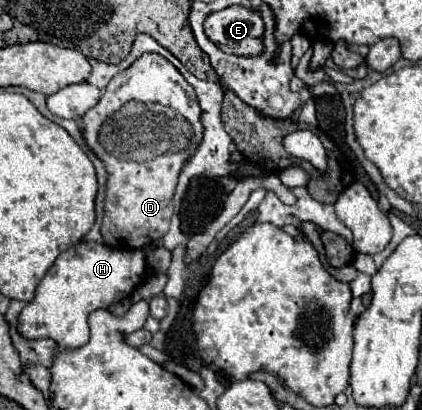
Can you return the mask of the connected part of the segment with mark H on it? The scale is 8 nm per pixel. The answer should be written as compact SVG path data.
M79 242L61 252L49 272L37 286L35 298L21 310L17 332L27 340L53 338L59 348L75 350L89 342L87 316L93 310L109 308L111 304L131 296L143 282L145 254L143 250L119 250L97 242Z

